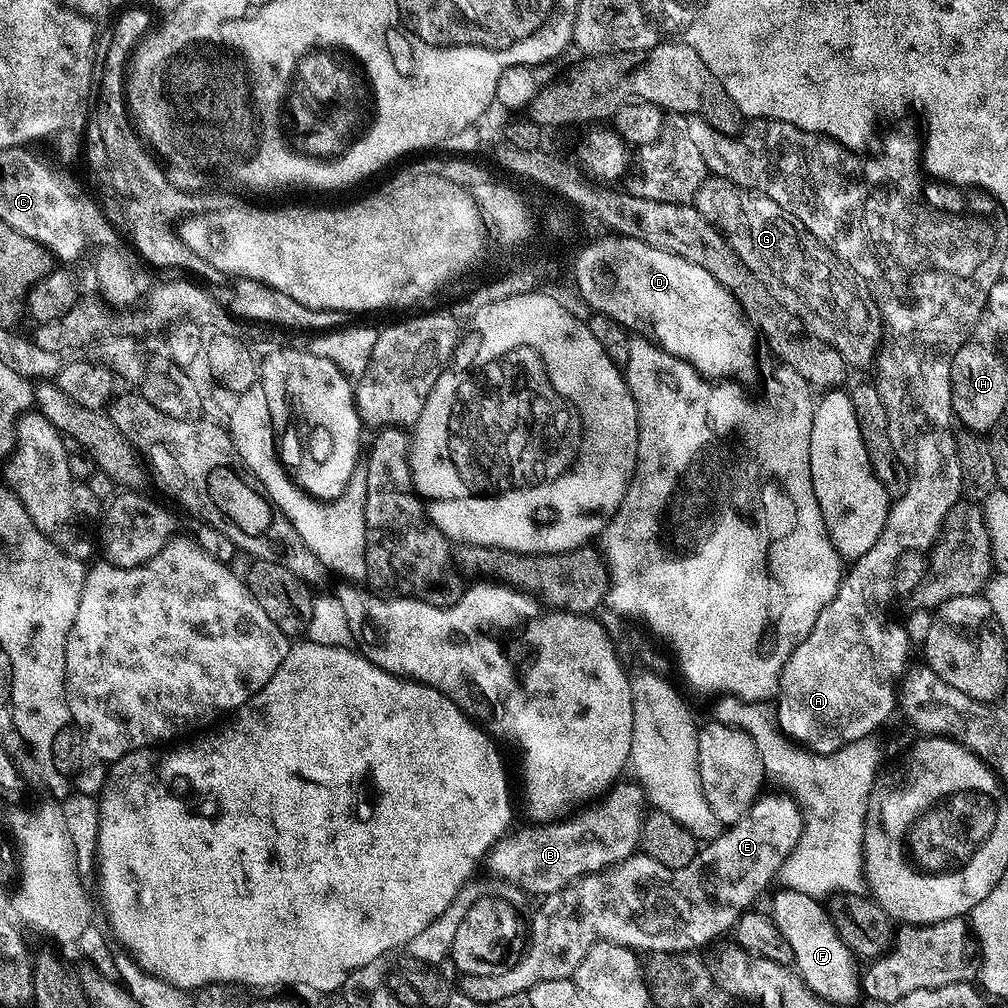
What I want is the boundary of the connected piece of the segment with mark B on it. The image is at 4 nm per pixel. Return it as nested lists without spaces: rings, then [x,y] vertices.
[[[624,783],[613,784],[597,803],[601,803],[597,808],[588,808],[577,816],[574,814],[543,826],[528,826],[532,828],[505,836],[488,852],[486,869],[489,874],[524,892],[533,892],[539,898],[552,898],[582,876],[615,868],[623,860],[629,860],[640,847],[646,797],[639,783]]]

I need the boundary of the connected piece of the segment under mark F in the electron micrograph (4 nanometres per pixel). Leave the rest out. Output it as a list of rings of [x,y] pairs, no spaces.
[[[781,887],[772,896],[770,919],[780,932],[780,939],[792,951],[796,959],[795,971],[806,981],[817,996],[823,996],[829,1005],[852,1004],[862,996],[862,976],[856,973],[857,957],[848,943],[840,936],[840,931],[832,925],[830,912],[819,899],[806,894],[798,894]]]

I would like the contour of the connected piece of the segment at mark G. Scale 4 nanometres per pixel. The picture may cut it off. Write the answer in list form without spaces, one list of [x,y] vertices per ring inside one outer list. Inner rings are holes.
[[[708,178],[696,191],[694,205],[697,211],[723,232],[738,258],[742,258],[742,262],[746,262],[746,266],[758,274],[762,286],[766,286],[766,290],[770,290],[770,294],[774,294],[774,298],[778,298],[786,310],[795,314],[812,335],[838,349],[849,369],[873,367],[886,329],[868,285],[856,275],[854,269],[847,268],[826,245],[810,234],[810,230],[806,230],[806,226],[802,226],[802,222],[798,222],[785,208],[778,206],[778,202],[766,195],[740,188],[728,180]]]

